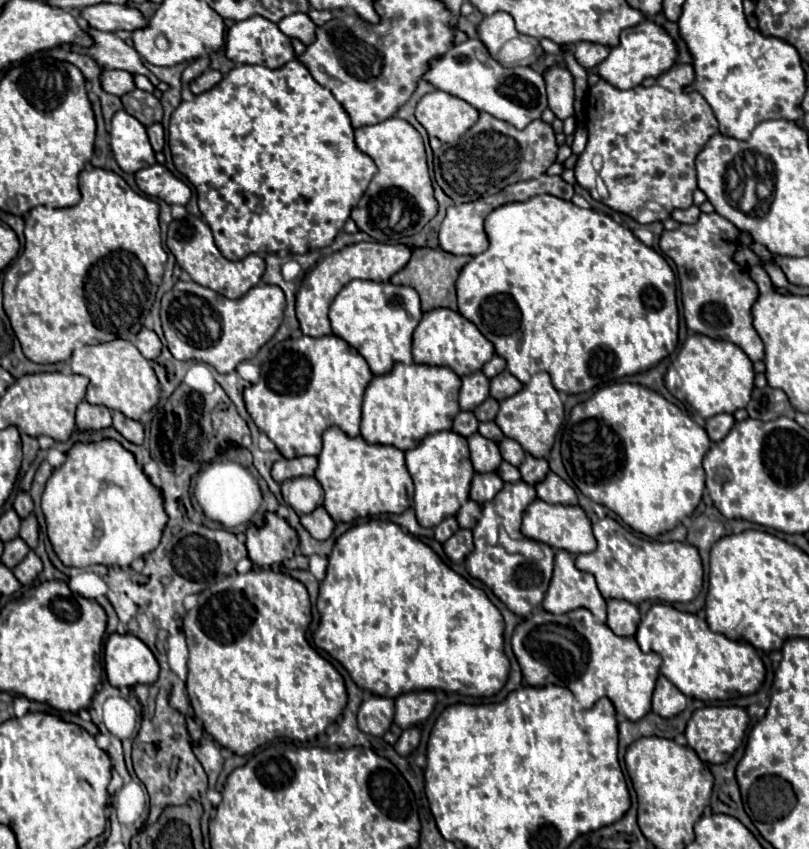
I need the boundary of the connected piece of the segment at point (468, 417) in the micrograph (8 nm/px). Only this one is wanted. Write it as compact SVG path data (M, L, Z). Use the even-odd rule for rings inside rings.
M460 412L456 418L454 418L454 426L452 426L452 430L454 432L458 432L458 434L462 434L462 436L470 436L470 434L474 434L476 430L478 430L478 420L476 420L476 416L474 416L474 412Z

